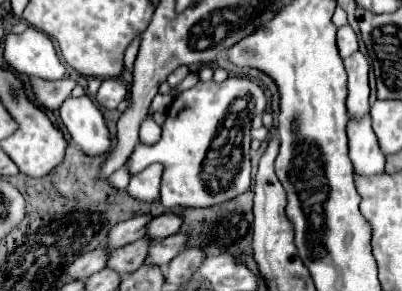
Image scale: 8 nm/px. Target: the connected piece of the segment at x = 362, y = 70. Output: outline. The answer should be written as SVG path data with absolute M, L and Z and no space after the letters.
M355 52L351 58L345 58L343 62L349 76L347 110L353 120L359 120L371 112L371 106L369 106L370 64L361 52Z

